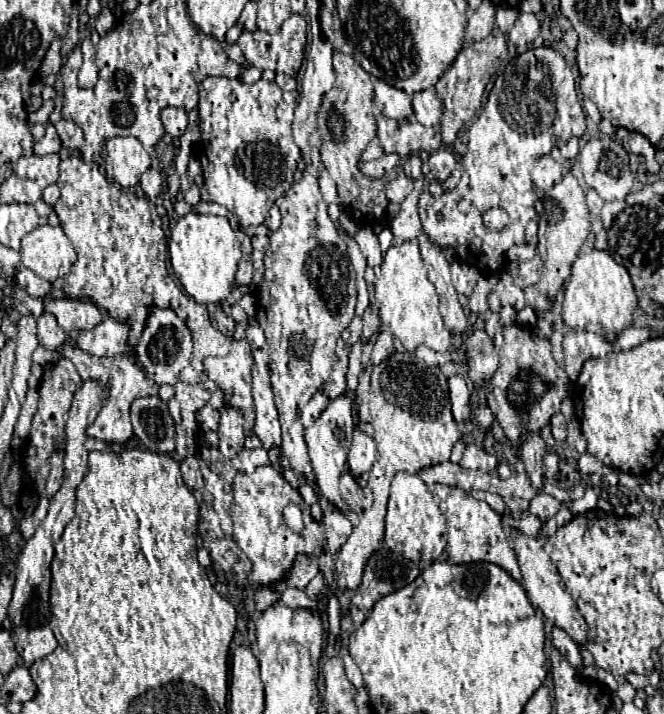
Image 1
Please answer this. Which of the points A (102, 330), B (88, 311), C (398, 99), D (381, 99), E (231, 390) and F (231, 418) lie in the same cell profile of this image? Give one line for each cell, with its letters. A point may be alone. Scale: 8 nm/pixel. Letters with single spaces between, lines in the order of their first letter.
A
B
C D
E
F

